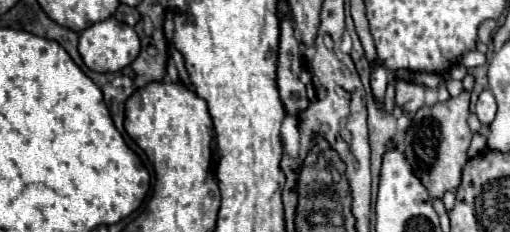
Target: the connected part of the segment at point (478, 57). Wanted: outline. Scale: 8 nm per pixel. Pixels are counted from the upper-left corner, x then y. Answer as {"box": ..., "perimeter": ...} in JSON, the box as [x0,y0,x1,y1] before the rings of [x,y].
{"box":[459,50,485,70],"perimeter":[[[469,50],[469,52],[461,54],[459,62],[461,62],[463,66],[467,66],[467,70],[471,70],[471,68],[475,68],[475,66],[485,64],[485,54],[481,54],[481,52],[477,52],[477,50]]]}

